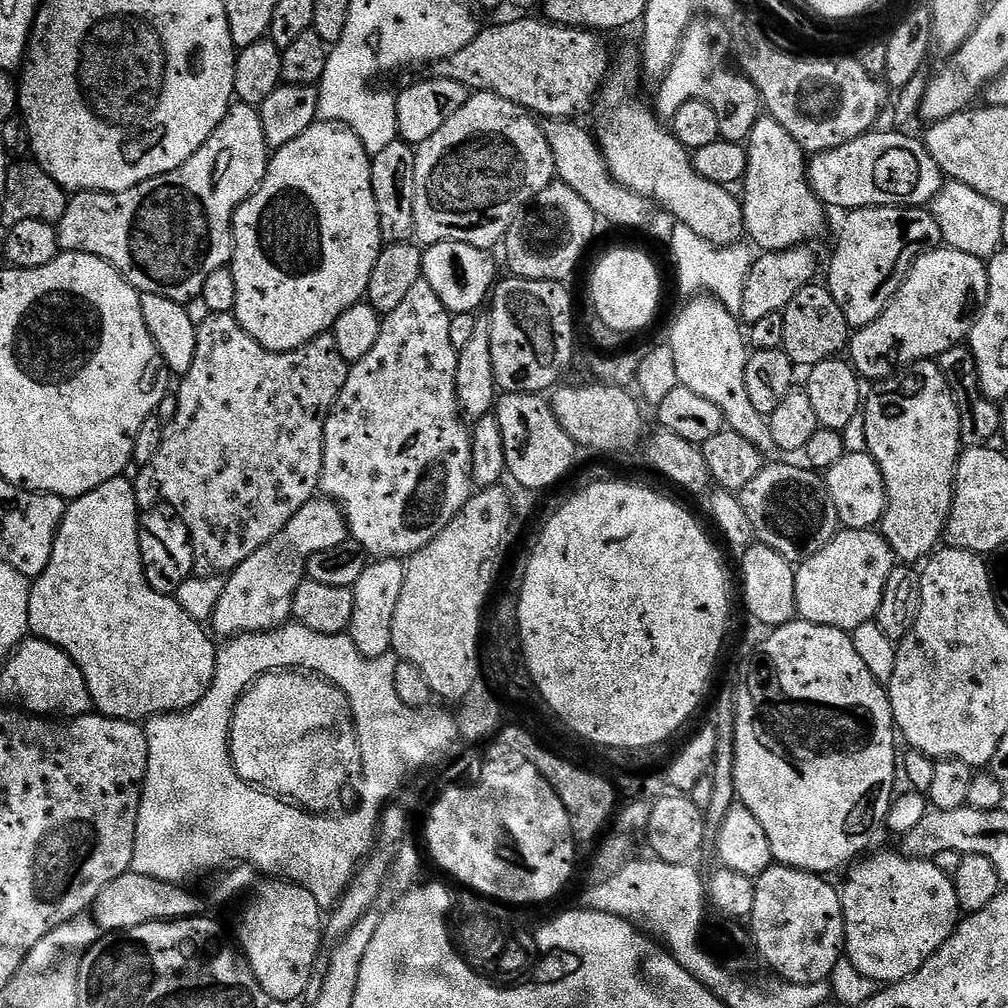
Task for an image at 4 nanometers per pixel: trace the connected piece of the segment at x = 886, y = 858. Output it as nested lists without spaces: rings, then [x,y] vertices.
[[[880,852],[873,860],[868,860],[865,864],[860,864],[848,876],[848,881],[845,882],[844,888],[842,884],[842,895],[840,901],[844,907],[844,946],[846,949],[847,959],[852,961],[852,965],[862,974],[866,974],[866,978],[870,978],[877,982],[899,982],[907,980],[909,976],[919,972],[920,968],[928,959],[931,958],[938,949],[952,937],[957,924],[962,919],[960,903],[956,897],[956,886],[951,875],[948,876],[942,869],[928,858],[909,858],[907,855],[896,852]]]

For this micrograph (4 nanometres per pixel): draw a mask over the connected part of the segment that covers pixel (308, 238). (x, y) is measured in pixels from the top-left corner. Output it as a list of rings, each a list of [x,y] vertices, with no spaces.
[[[320,121],[311,124],[308,129],[294,142],[275,149],[274,155],[268,162],[268,173],[259,188],[240,206],[232,219],[232,258],[230,267],[234,274],[234,282],[238,286],[238,298],[234,315],[238,323],[258,341],[263,348],[271,352],[293,352],[303,344],[309,344],[315,336],[325,335],[335,325],[336,319],[347,308],[361,303],[367,297],[370,286],[370,274],[374,274],[374,266],[378,262],[382,251],[382,237],[380,234],[380,215],[372,189],[373,157],[368,154],[354,130],[340,121]]]

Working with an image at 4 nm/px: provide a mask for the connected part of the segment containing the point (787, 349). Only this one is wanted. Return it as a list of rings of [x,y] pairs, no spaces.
[[[813,282],[804,289],[798,290],[798,294],[794,295],[793,300],[782,311],[782,318],[784,318],[784,324],[782,323],[782,351],[790,357],[793,365],[796,366],[821,364],[824,360],[839,357],[849,347],[850,329],[846,318],[827,287],[820,285],[819,288],[818,285],[819,283]]]

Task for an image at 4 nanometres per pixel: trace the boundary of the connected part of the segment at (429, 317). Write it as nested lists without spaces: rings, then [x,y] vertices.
[[[422,278],[414,282],[414,286],[410,286],[410,294],[402,298],[398,310],[387,313],[383,317],[378,342],[374,342],[370,354],[366,354],[349,367],[344,389],[340,392],[340,399],[332,405],[332,411],[328,413],[328,419],[324,421],[324,465],[320,471],[319,491],[325,492],[323,495],[327,499],[335,501],[340,506],[347,520],[351,539],[353,541],[356,539],[355,543],[369,557],[411,557],[438,536],[444,525],[451,522],[451,519],[456,516],[457,509],[463,507],[466,497],[473,491],[472,437],[469,429],[464,429],[465,421],[462,419],[460,402],[456,398],[456,367],[460,357],[454,342],[450,342],[452,317],[453,313],[449,312],[446,306],[442,306],[442,298],[434,294],[434,286],[430,286],[430,282]]]

